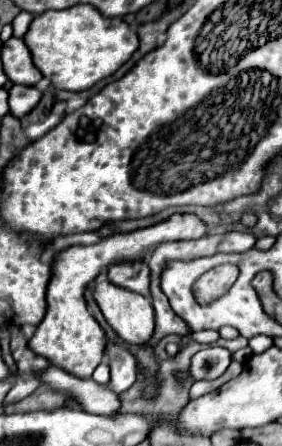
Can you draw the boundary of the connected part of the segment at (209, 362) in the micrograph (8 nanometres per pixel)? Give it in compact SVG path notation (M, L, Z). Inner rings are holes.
M206 347L192 357L190 375L198 379L216 379L230 365L230 351L224 347Z

